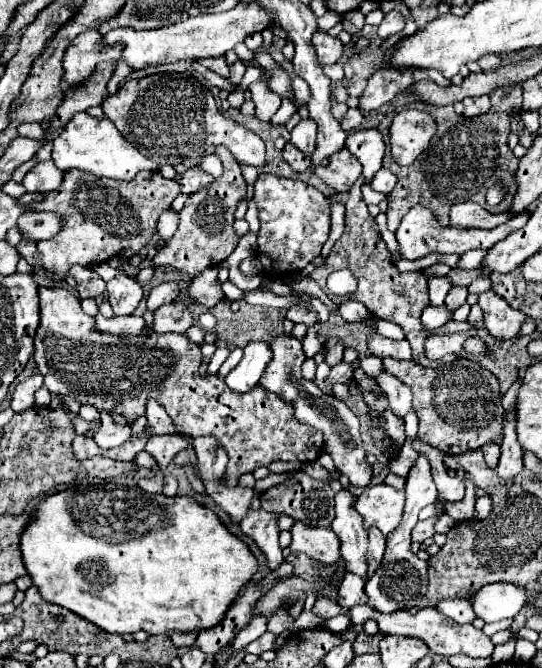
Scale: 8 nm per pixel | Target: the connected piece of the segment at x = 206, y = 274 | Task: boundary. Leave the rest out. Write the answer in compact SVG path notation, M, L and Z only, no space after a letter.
M209 267L203 273L199 273L199 277L193 277L187 287L187 295L191 297L191 301L203 307L217 305L223 297L221 283L217 281L217 267Z

